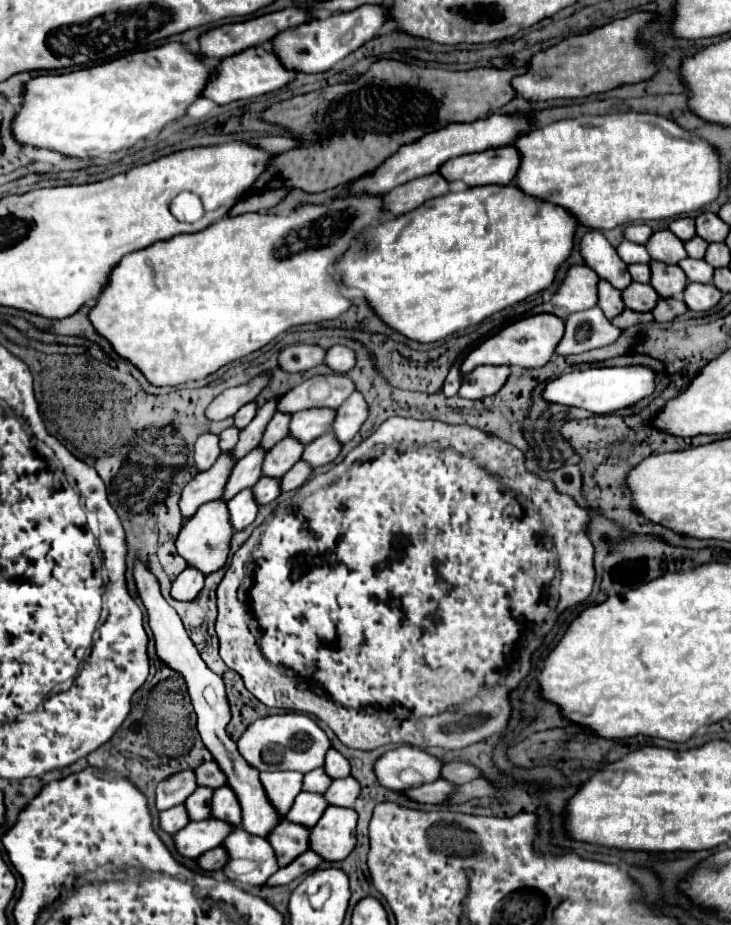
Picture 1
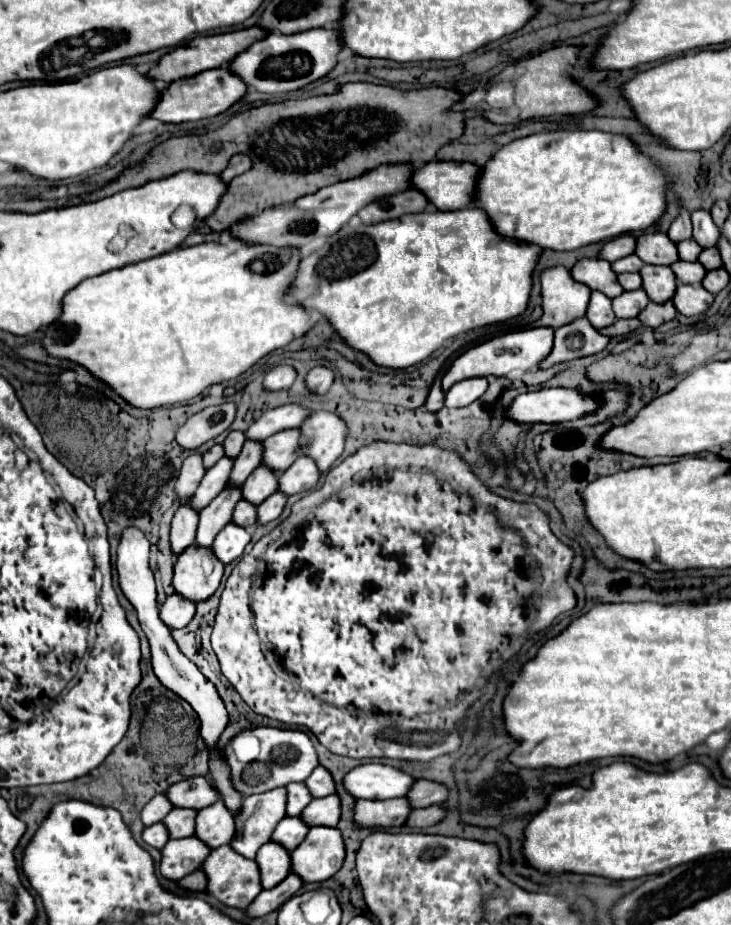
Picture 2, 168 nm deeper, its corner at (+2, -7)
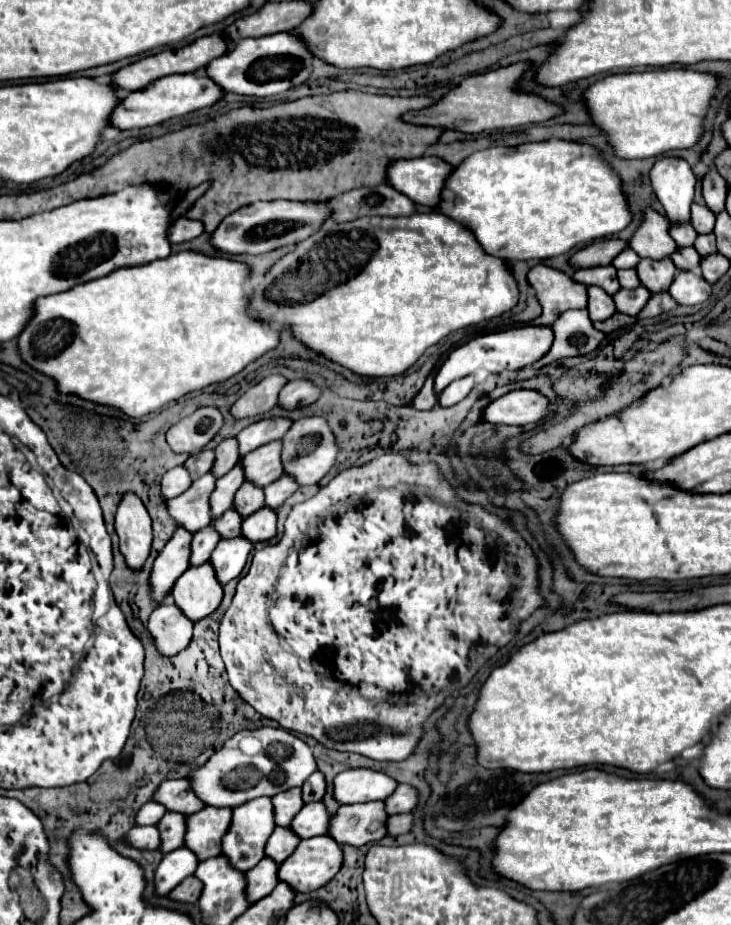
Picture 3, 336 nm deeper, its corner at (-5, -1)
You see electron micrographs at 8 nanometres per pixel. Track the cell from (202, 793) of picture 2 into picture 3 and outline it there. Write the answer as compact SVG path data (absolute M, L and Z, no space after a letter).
M186 778L180 780L164 780L152 800L160 802L168 812L180 812L180 814L194 814L204 808L204 804L196 798L196 794L190 788L190 782Z

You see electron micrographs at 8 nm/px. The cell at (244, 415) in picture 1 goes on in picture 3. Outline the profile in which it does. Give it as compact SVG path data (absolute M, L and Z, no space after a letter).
M234 438L222 440L216 448L214 448L214 466L212 466L212 474L214 478L220 478L224 474L228 474L228 470L232 470L238 462L238 444Z

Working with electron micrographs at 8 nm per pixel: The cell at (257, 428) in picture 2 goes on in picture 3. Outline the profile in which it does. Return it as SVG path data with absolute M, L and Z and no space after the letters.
M268 418L268 420L260 420L260 422L250 424L248 428L244 428L236 436L240 456L256 450L258 446L280 440L288 432L290 426L292 426L292 422L288 418Z

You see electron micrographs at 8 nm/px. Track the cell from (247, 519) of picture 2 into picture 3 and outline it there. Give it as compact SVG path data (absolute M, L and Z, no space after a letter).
M226 510L218 520L212 522L212 526L216 526L216 532L220 534L220 538L236 538L240 536L240 514L236 510Z

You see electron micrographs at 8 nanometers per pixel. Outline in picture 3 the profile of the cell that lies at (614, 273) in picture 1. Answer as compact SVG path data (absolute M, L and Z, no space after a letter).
M596 266L596 268L580 268L572 276L576 282L584 286L600 286L604 292L614 294L620 290L618 278L616 278L616 268L614 266Z

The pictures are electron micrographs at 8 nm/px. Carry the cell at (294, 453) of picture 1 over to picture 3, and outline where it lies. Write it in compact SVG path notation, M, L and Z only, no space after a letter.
M244 482L240 486L240 490L236 492L236 498L234 498L234 508L240 510L240 514L250 516L254 514L256 510L260 510L264 506L264 492L262 488L250 484L250 482Z

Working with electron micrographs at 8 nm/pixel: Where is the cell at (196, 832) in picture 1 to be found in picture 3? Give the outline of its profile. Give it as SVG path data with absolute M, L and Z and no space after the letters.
M178 848L172 854L166 854L160 866L154 872L154 886L156 896L166 896L170 890L180 884L184 878L192 876L198 866L198 858L188 848Z

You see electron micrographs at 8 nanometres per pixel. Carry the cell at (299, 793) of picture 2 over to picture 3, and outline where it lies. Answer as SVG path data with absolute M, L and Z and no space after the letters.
M300 788L294 790L286 790L280 792L272 798L272 806L274 806L274 818L276 818L276 826L288 826L292 822L292 818L300 812L300 808L304 806L302 802L302 792Z

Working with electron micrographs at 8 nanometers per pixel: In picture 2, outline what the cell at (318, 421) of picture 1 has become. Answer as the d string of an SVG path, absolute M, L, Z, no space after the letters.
M291 428L285 432L277 432L275 436L269 436L269 440L263 440L265 446L263 464L275 472L285 472L293 464L293 460L299 458L297 452L299 440L301 440L299 428Z

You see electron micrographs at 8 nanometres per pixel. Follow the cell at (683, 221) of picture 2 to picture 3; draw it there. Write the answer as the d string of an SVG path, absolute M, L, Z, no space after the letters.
M660 158L650 170L650 182L668 220L688 222L696 188L696 176L688 162L684 158Z

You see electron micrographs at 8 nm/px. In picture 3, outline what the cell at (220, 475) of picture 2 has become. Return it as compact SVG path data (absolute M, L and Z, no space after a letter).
M212 472L204 474L202 478L194 480L192 486L172 498L166 508L170 518L174 520L176 528L184 528L190 534L196 534L196 530L202 530L204 526L208 526L210 518L210 494L214 490L216 478L212 476Z

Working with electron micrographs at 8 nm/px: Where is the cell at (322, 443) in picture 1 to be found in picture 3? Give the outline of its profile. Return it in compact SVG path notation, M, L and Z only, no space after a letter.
M290 476L278 478L276 482L272 482L272 484L266 486L266 490L264 490L264 506L272 508L272 510L280 508L280 506L284 504L284 500L286 500L288 496L292 496L292 492L294 492L296 488L298 488L298 486L296 486L294 478L290 478Z

